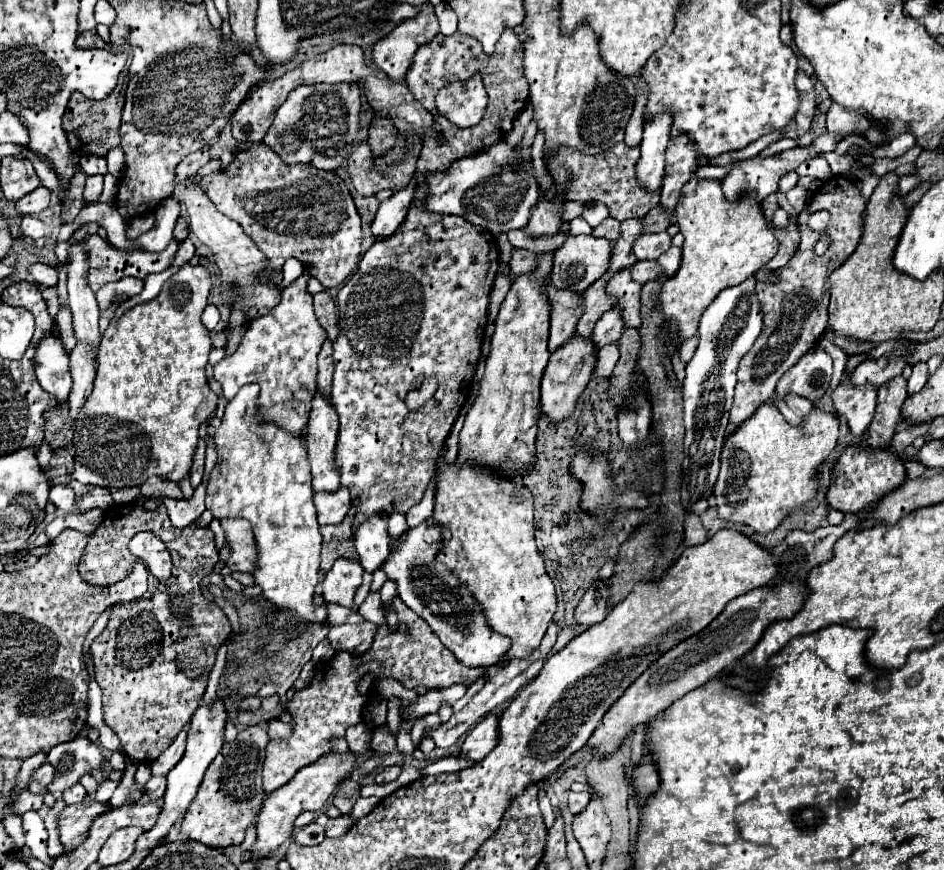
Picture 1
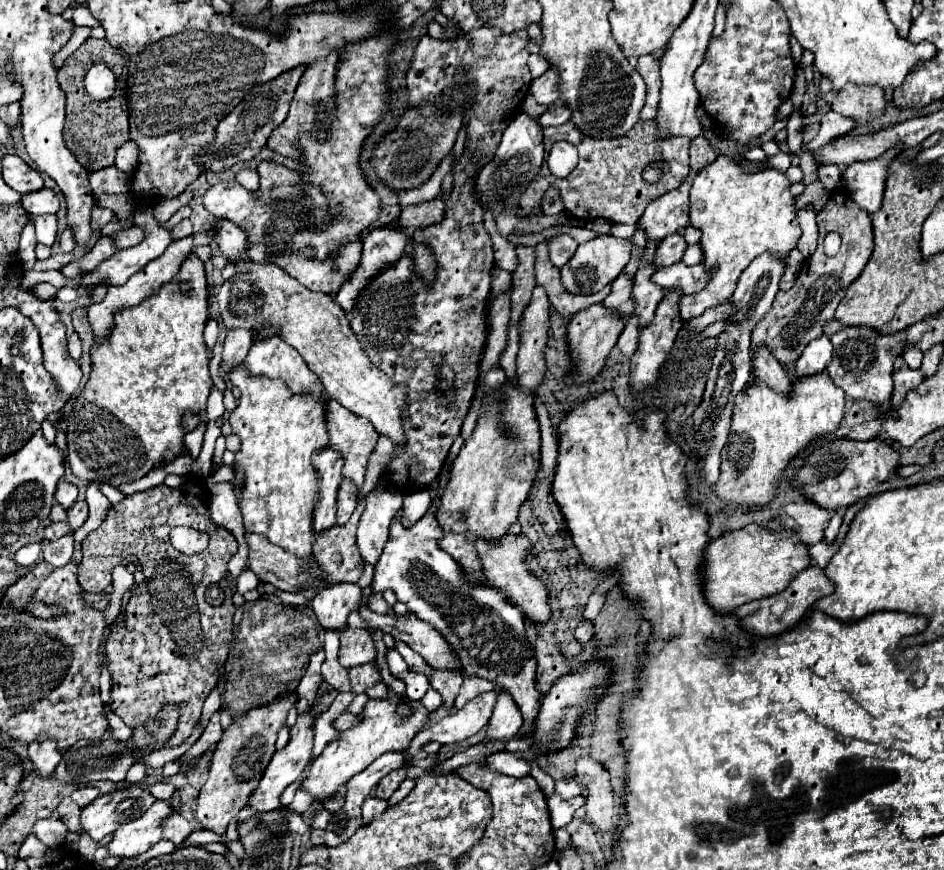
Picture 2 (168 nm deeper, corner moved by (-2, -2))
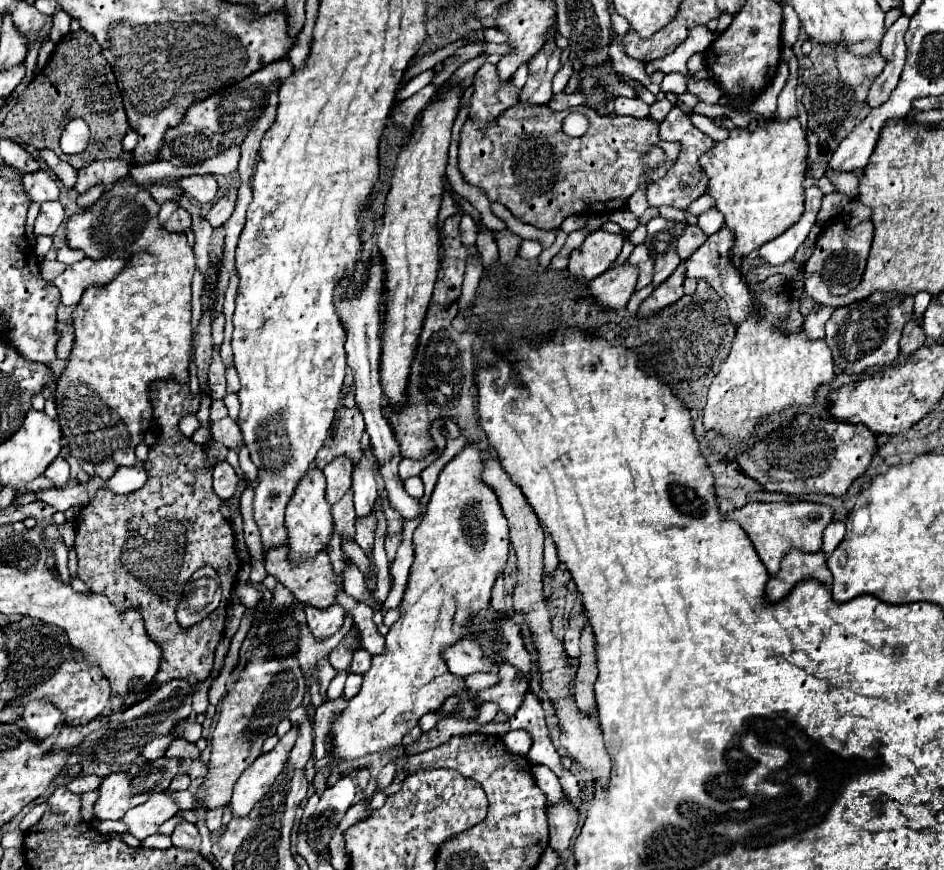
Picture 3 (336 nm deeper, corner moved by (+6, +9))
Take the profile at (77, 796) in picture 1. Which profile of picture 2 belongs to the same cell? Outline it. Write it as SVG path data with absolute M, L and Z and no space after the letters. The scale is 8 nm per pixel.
M80 787L80 789L76 789L70 797L72 797L80 807L86 807L86 805L92 803L98 795L100 795L100 791L98 791L96 787Z

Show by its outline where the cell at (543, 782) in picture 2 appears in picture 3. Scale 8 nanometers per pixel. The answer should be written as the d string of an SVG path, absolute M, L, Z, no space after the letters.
M508 664L500 666L498 676L500 676L500 682L496 686L480 690L474 696L478 700L488 700L488 702L498 704L498 708L506 716L512 716L520 708L520 700L524 698L524 692L528 690L528 684L524 684L524 680L520 680L520 676L516 676L516 670Z

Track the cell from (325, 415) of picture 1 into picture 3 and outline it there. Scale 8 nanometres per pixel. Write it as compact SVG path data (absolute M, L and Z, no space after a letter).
M310 468L302 480L298 482L288 506L286 506L286 530L288 530L288 546L290 546L290 558L294 562L302 558L312 558L314 552L324 550L324 544L328 544L334 528L330 504L324 498L324 474L320 468Z

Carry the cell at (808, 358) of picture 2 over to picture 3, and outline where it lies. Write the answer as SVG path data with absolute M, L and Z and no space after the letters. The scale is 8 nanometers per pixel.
M820 306L818 310L812 310L804 320L804 334L810 340L822 340L824 338L824 322L828 320L828 316L832 312L834 312L834 308L828 308L828 306Z

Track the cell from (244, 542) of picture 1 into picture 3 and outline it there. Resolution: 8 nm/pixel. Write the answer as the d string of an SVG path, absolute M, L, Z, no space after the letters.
M284 544L284 546L274 546L266 550L264 562L266 562L266 572L276 576L276 580L282 582L296 596L296 600L304 604L312 604L316 608L324 608L336 600L336 578L326 552L318 552L312 560L300 560L298 564L292 564L290 548L288 544Z

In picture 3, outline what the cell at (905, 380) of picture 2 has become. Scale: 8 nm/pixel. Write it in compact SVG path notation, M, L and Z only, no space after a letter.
M910 320L910 322L904 326L902 338L900 338L900 356L902 356L902 358L912 356L920 346L924 346L924 340L926 340L926 336L924 336L920 324L916 324L916 322Z

